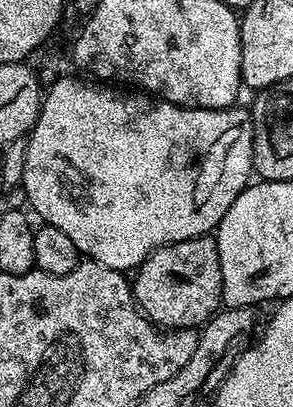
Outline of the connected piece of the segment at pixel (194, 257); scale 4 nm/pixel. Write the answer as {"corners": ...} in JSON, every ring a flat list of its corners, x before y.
{"corners":[[215,235,195,236,155,248,135,269,131,285,136,307,153,324,164,330,199,329,222,304,222,270]]}

